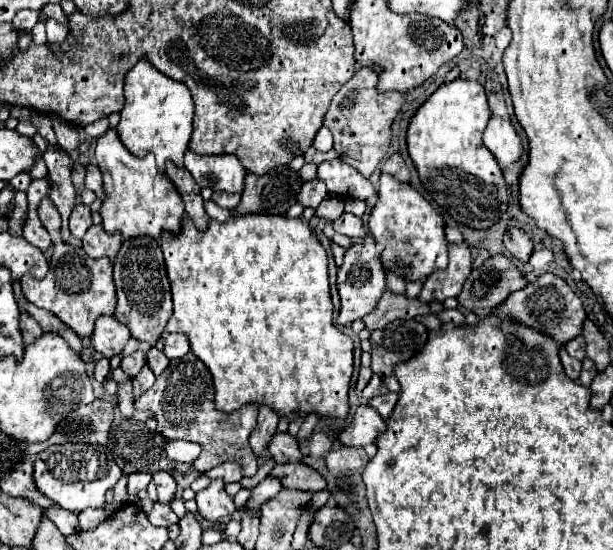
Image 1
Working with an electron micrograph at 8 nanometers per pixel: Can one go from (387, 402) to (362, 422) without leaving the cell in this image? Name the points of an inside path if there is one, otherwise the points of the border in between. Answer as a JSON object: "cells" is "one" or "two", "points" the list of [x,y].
{"cells":"two","points":[[365,402],[366,405],[372,406],[381,415],[381,418],[383,418],[384,421],[386,421]]}

